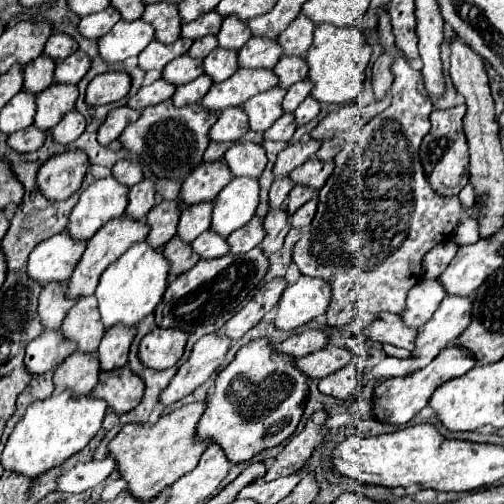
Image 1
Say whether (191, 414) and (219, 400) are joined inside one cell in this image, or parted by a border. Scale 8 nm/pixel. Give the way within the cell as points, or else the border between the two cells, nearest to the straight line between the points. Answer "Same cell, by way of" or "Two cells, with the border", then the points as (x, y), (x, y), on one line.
Two cells, with the border (206, 400), (207, 407), (205, 413), (201, 416), (200, 424), (197, 426), (197, 436), (200, 439), (210, 439), (212, 443)

